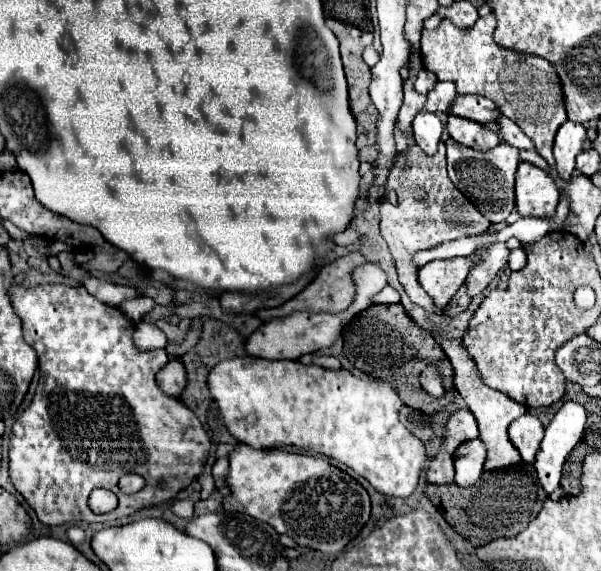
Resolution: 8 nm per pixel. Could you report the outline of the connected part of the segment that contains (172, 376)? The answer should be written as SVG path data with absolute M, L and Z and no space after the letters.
M172 360L156 374L156 380L164 394L180 398L180 394L186 388L186 370L180 360Z

